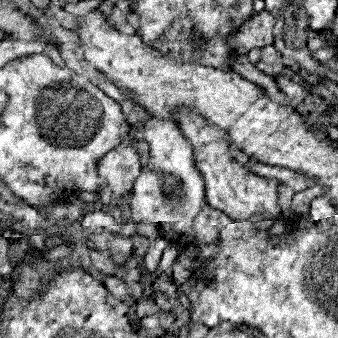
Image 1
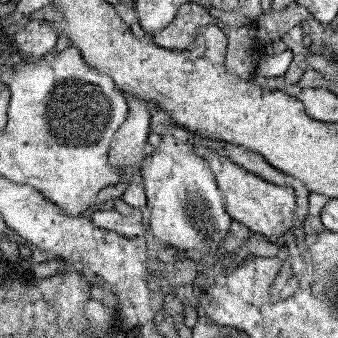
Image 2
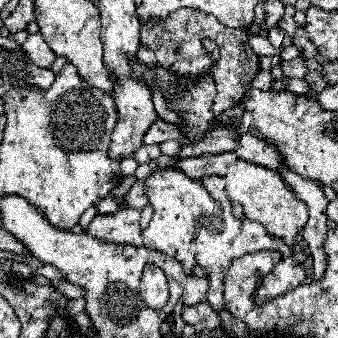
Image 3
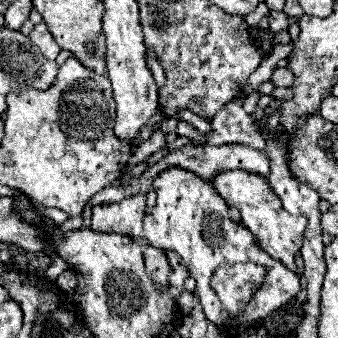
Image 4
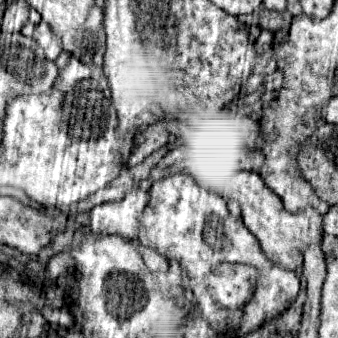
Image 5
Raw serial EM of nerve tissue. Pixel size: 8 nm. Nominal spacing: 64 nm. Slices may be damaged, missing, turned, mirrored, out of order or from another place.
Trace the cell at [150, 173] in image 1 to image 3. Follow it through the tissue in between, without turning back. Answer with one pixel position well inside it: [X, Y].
[186, 225]

